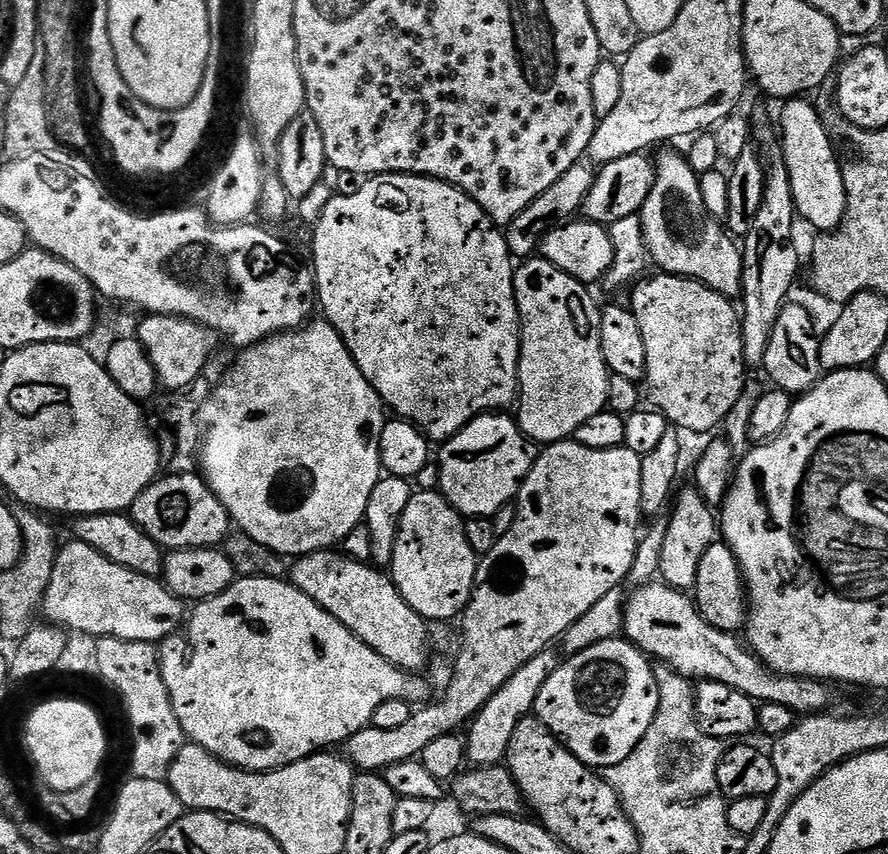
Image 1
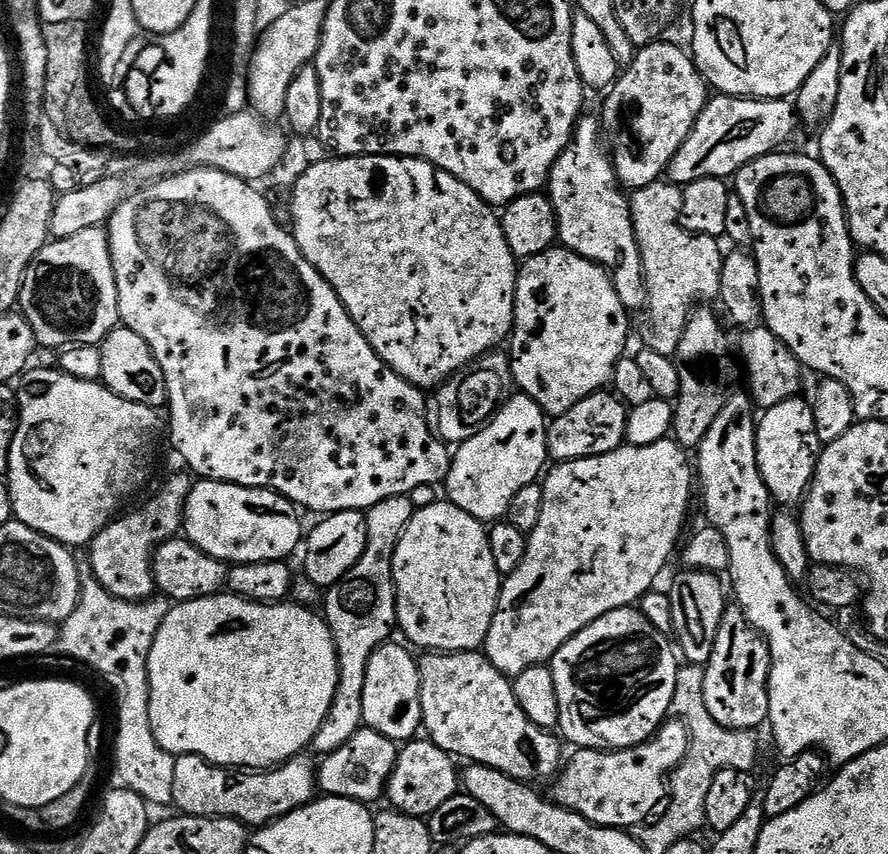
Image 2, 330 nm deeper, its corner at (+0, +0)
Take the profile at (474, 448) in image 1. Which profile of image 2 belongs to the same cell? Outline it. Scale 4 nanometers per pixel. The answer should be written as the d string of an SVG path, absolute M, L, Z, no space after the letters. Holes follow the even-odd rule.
M509 395L496 415L455 449L448 471L447 499L481 522L503 521L510 502L514 502L514 494L518 494L522 486L537 483L550 460L549 417L545 416L534 398L515 395Z

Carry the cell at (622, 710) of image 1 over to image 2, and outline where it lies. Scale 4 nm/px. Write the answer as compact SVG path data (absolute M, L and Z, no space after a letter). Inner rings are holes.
M635 607L614 610L574 634L574 638L570 638L570 642L566 642L550 661L555 689L558 690L559 735L567 743L569 740L576 744L572 746L577 749L605 750L633 748L655 736L661 724L669 719L674 686L682 667L673 641L668 639Z

